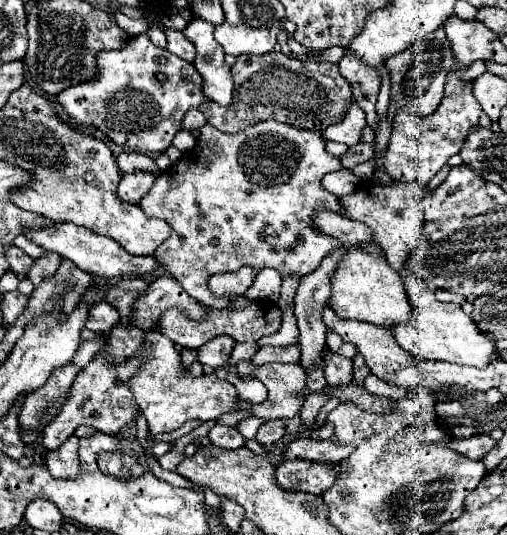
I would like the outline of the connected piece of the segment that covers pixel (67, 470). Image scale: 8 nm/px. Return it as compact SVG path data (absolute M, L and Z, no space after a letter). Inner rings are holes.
M70 436L58 450L46 454L46 466L54 478L74 478L80 472L78 438Z

